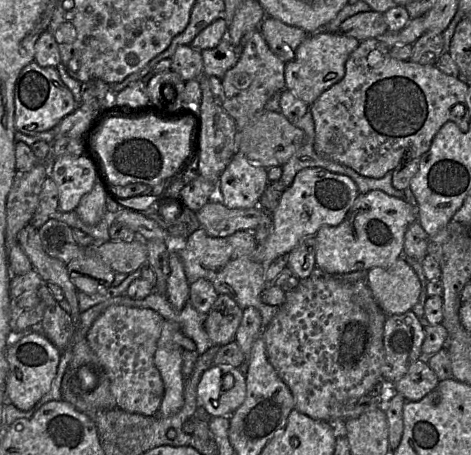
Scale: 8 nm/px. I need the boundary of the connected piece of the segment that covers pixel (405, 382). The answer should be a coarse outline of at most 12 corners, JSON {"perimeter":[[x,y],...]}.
{"perimeter":[[427,358],[415,361],[393,385],[407,401],[419,401],[440,380]]}

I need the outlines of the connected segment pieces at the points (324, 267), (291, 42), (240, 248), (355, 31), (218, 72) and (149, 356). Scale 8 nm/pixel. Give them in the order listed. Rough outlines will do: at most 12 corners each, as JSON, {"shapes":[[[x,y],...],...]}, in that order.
{"shapes":[[[380,190],[315,234],[325,274],[389,267],[417,211]],[[266,16],[259,26],[269,48],[287,63],[309,35]],[[200,227],[172,245],[188,284],[208,280],[242,310],[256,308],[262,330],[279,307],[254,260],[253,231],[211,237]],[[372,10],[347,18],[339,33],[359,41],[387,31],[383,13]],[[227,36],[202,50],[204,75],[222,80],[241,50]],[[112,305],[88,344],[117,407],[152,416],[164,384],[154,354],[164,319]]]}

